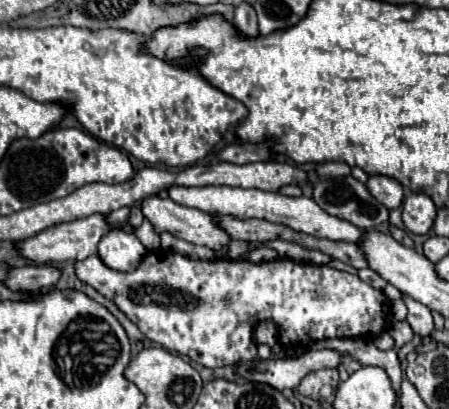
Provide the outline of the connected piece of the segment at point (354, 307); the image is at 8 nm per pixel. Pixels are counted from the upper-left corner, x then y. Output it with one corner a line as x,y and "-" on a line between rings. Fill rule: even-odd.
148,252
134,272
116,272
108,268
98,256
88,256
76,262
76,274
82,282
96,288
104,298
112,300
142,332
146,338
162,344
164,348
188,356
190,360
206,366
232,366
240,360
254,360
257,355
252,330
256,322
274,320
280,326
280,342
284,346
302,346
310,340
322,338
364,338
374,340
388,326
390,300
382,290
374,290
356,274
338,272
328,266
302,264
288,258
270,262
238,262
238,260
190,260
176,252

